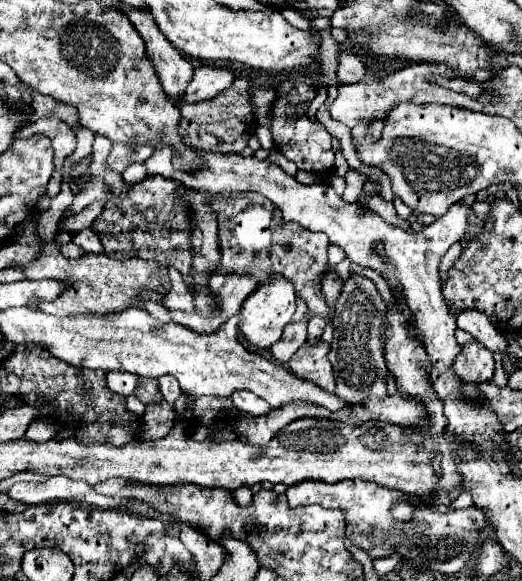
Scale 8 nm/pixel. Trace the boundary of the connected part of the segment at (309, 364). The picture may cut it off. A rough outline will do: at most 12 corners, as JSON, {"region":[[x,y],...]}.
{"region":[[306,341],[288,361],[300,379],[332,393],[328,343]]}

